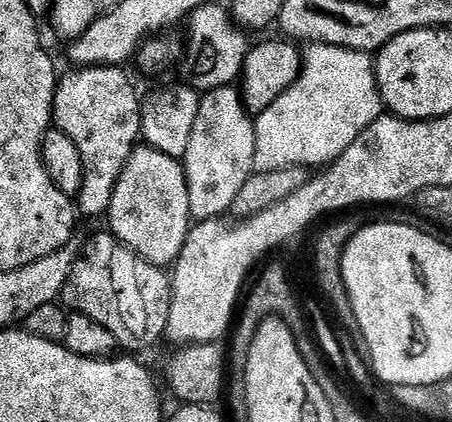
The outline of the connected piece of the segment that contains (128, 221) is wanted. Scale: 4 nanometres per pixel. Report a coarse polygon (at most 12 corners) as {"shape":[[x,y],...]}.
{"shape":[[137,146],[117,178],[109,231],[166,269],[193,221],[187,171]]}

